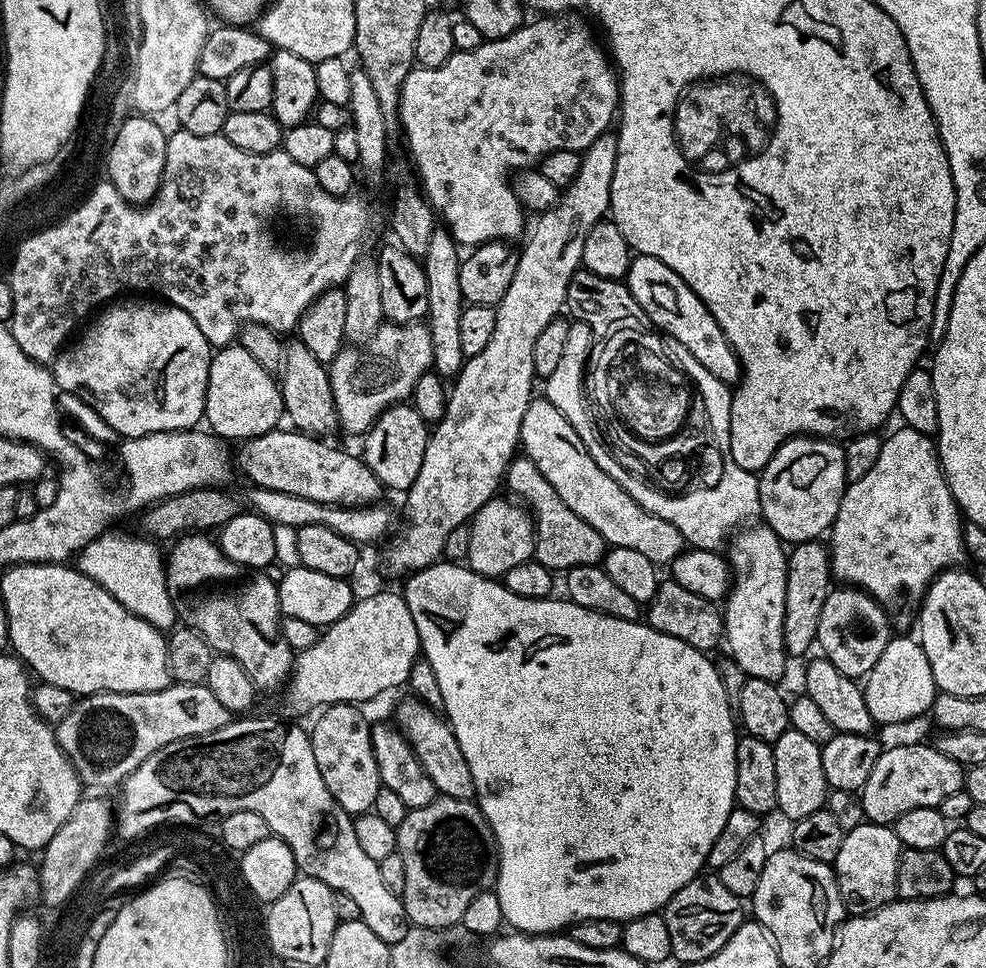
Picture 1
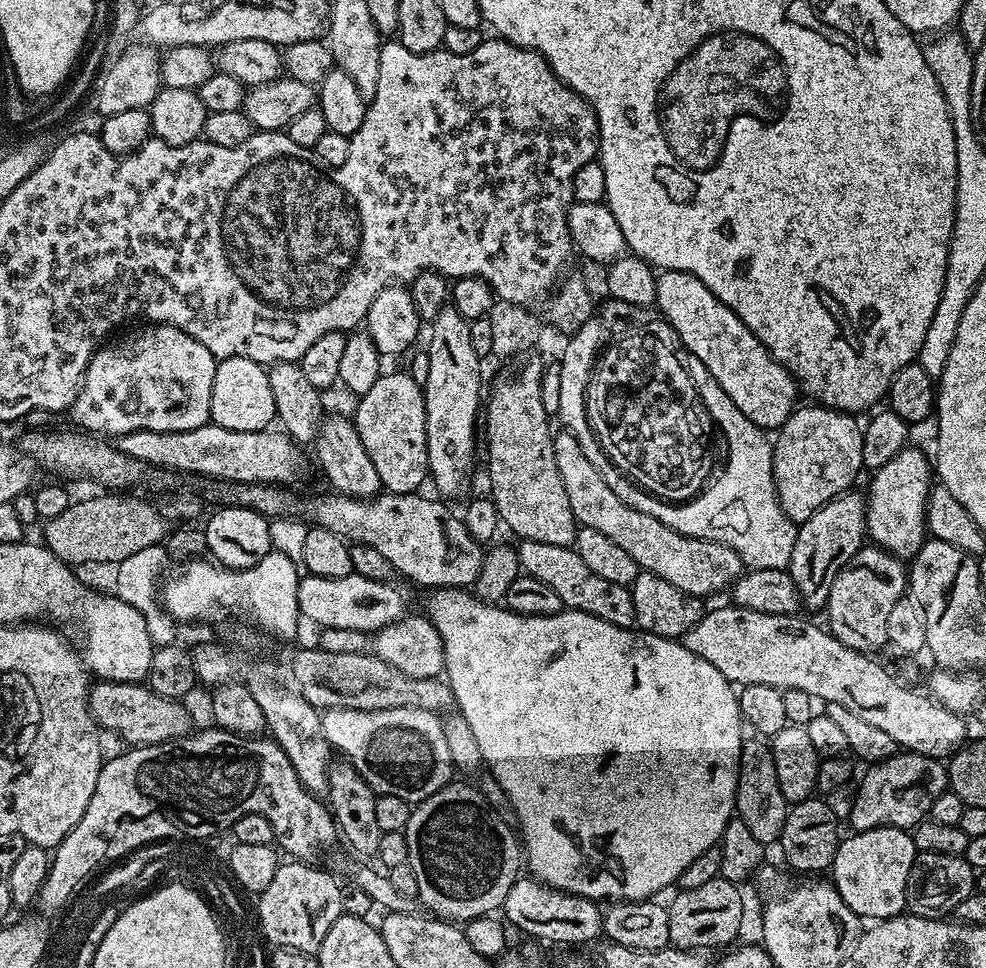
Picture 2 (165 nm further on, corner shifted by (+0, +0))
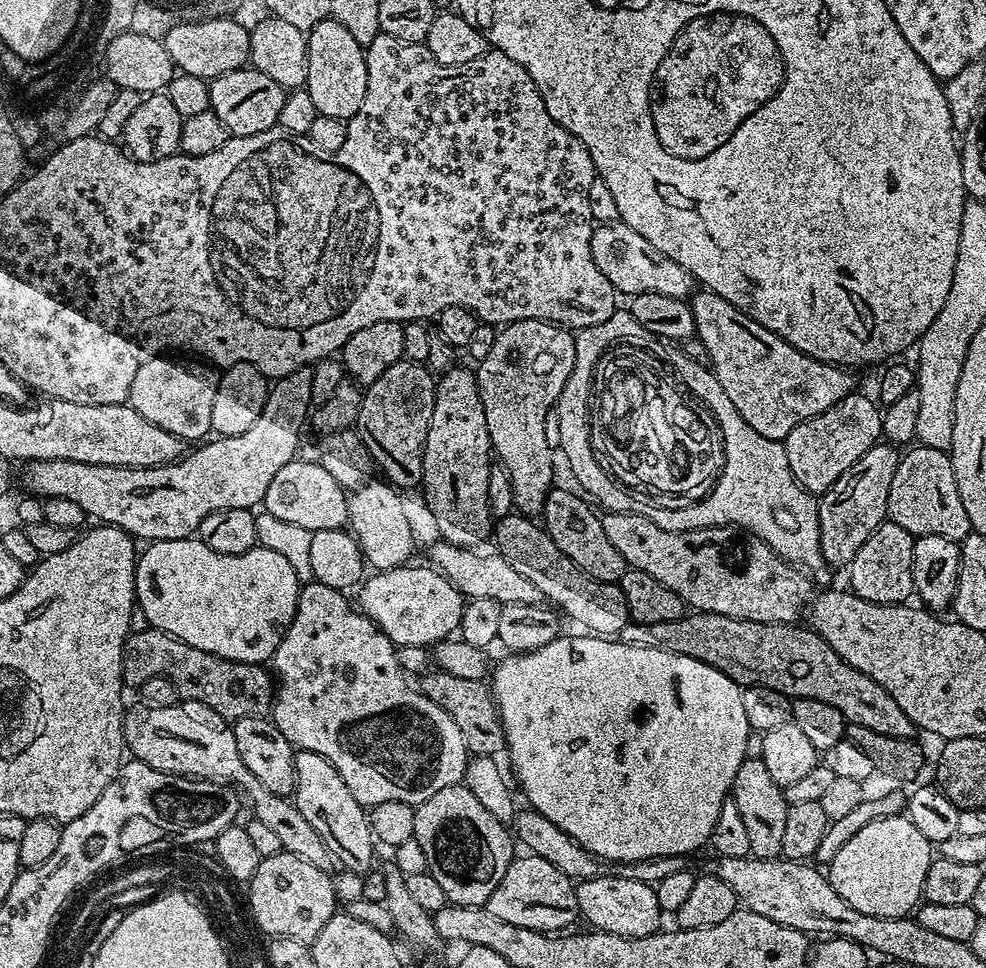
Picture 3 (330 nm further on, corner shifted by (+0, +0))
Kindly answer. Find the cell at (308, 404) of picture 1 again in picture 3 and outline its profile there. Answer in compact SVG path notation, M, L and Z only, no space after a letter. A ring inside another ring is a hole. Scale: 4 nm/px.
M380 478L369 479L348 492L348 528L360 544L365 561L376 570L403 568L411 561L412 520L399 495L393 485Z

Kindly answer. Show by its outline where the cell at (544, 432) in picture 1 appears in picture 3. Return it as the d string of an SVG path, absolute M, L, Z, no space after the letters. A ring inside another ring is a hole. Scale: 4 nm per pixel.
M604 512L600 516L602 522L602 530L606 530L606 538L610 538L610 543L614 545L614 550L618 550L618 554L622 554L625 565L628 568L637 568L646 574L650 574L650 578L658 578L658 582L662 582L662 586L670 586L670 590L674 590L674 594L678 594L684 599L685 605L689 609L697 612L713 612L714 614L726 614L730 618L738 618L739 620L749 620L750 622L762 622L763 624L786 624L795 621L796 615L801 615L802 609L809 603L810 591L808 592L809 577L805 575L801 569L787 564L778 554L774 554L774 550L766 542L762 542L762 538L751 534L745 535L744 541L740 544L740 560L736 560L736 544L732 541L731 531L728 528L699 528L693 532L667 532L658 526L654 526L654 522L650 522L650 518L642 518L638 514L622 514L621 512Z

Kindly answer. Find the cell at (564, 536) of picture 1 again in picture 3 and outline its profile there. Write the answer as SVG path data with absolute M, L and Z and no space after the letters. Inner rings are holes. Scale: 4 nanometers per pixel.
M519 320L505 324L497 331L490 354L478 362L475 369L476 384L480 387L482 410L486 410L486 430L490 434L492 452L508 475L512 487L512 503L519 515L536 518L543 513L544 503L554 487L552 481L552 456L554 449L546 442L546 414L556 407L558 394L574 370L576 338L569 329L544 320Z

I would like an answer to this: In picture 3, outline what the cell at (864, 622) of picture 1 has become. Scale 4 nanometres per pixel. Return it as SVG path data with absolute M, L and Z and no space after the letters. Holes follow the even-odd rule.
M885 519L862 542L862 550L854 554L851 564L847 565L847 587L856 593L858 598L875 604L903 604L913 595L912 587L912 551L914 538L902 526L893 520Z

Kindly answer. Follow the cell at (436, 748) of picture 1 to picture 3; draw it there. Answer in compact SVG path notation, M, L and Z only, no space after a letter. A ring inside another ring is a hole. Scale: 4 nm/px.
M533 808L525 809L519 809L514 818L514 824L518 826L517 832L514 832L517 841L519 843L521 841L531 855L546 858L548 862L562 870L564 874L573 880L581 881L596 877L614 876L655 884L661 881L662 878L666 878L667 875L680 873L687 869L687 857L678 855L659 856L654 859L637 860L634 863L601 861L592 856L580 844L574 843L564 831L558 829L558 826L554 826L541 812L537 812Z

